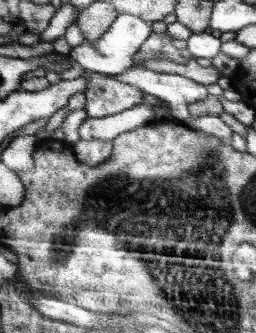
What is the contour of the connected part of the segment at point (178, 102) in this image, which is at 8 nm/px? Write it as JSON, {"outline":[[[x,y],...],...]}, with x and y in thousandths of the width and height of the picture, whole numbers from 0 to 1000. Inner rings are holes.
{"outline":[[[520,198],[488,222],[438,228],[449,243],[629,294],[656,312],[680,360],[715,366],[734,348],[730,315],[813,291],[801,255],[762,249],[699,222],[613,219],[551,198]]]}

